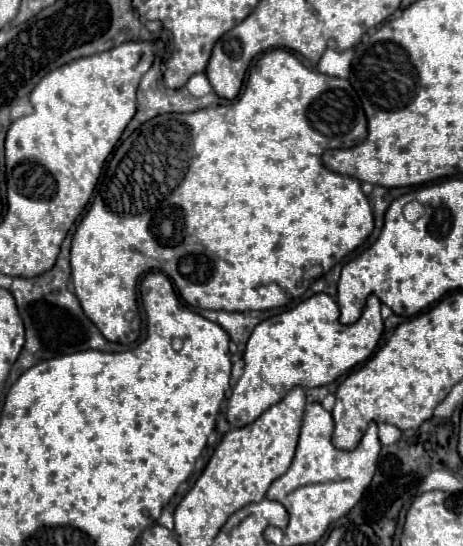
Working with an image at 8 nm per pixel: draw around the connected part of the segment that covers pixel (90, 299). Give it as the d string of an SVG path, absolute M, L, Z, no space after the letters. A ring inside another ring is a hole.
M282 48L265 52L254 62L248 74L244 94L234 102L230 102L228 106L224 104L216 108L204 108L192 114L162 114L144 122L112 154L106 166L106 174L102 176L96 188L96 196L72 236L72 250L70 250L72 284L84 314L94 322L94 326L98 326L98 330L106 340L120 342L120 344L134 342L140 336L138 312L134 312L138 276L146 270L164 272L164 268L166 268L166 276L170 276L170 280L182 294L182 300L194 308L198 304L201 309L250 312L270 310L270 308L280 308L290 304L294 298L305 293L310 283L327 274L328 270L334 264L338 264L346 254L356 250L374 228L372 208L368 204L366 194L360 188L360 182L356 178L342 176L328 170L320 160L326 148L352 148L360 144L364 138L366 138L366 116L360 98L350 86L350 82L310 70L292 52Z

